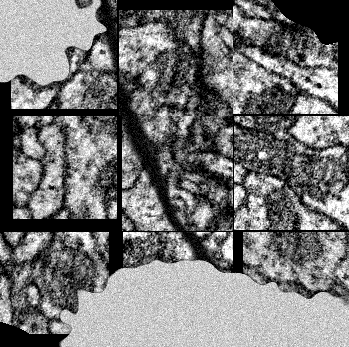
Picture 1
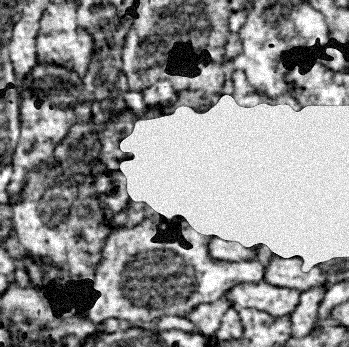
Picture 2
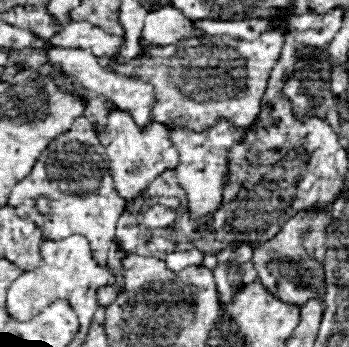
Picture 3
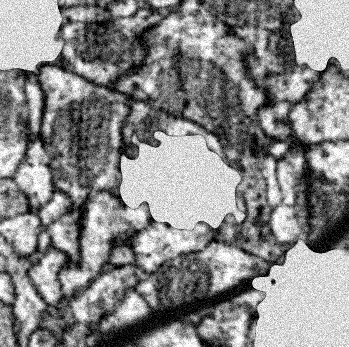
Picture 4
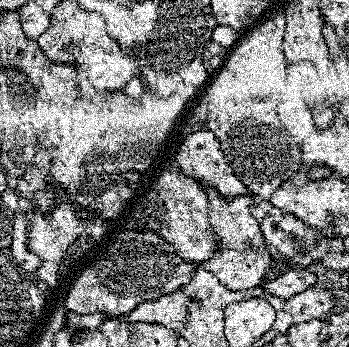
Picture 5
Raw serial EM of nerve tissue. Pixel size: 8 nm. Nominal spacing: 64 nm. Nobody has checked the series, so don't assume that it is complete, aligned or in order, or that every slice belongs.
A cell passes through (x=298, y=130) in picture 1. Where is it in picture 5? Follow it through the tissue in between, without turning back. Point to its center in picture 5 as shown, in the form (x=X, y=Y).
(x=77, y=38)

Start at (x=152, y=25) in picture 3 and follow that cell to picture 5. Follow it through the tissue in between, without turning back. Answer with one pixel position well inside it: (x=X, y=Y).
(x=172, y=312)

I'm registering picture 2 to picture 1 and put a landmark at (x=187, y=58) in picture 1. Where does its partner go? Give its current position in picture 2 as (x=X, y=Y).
(x=41, y=200)

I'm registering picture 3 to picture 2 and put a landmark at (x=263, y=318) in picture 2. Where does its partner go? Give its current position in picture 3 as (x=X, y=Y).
(x=102, y=20)

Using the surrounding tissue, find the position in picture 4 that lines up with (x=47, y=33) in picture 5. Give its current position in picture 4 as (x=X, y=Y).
(x=344, y=82)

